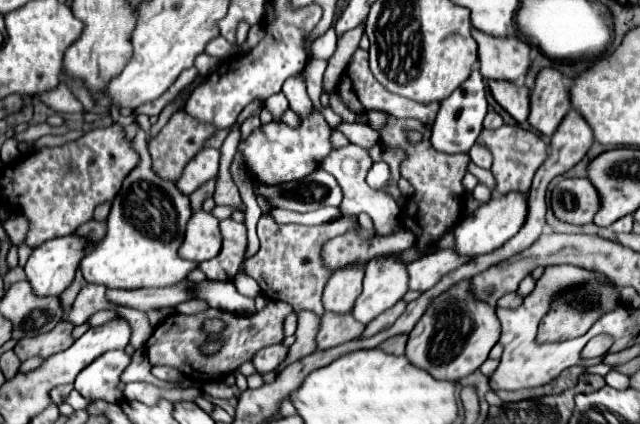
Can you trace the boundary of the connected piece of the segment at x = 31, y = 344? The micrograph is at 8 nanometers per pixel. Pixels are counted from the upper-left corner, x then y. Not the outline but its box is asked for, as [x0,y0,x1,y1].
[16,322,74,362]

